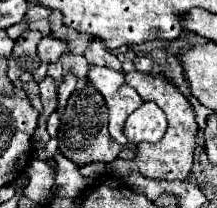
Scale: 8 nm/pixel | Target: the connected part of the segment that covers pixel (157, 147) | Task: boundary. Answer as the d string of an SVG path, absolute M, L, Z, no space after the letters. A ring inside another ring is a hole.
M132 72L132 74L126 74L126 82L132 88L136 88L136 92L142 96L142 100L152 100L152 102L156 102L166 112L168 130L164 134L164 138L160 142L156 142L156 144L144 144L144 142L138 144L138 156L134 160L130 160L130 162L126 162L126 160L110 162L106 170L112 176L120 178L120 180L126 180L126 176L132 170L138 170L138 172L142 172L148 178L186 180L188 172L192 168L192 154L194 154L194 148L196 148L194 136L196 136L196 130L198 130L198 124L194 120L194 110L192 110L190 102L178 92L178 88L174 84L170 84L168 80L158 78L156 74L138 74L138 72Z

